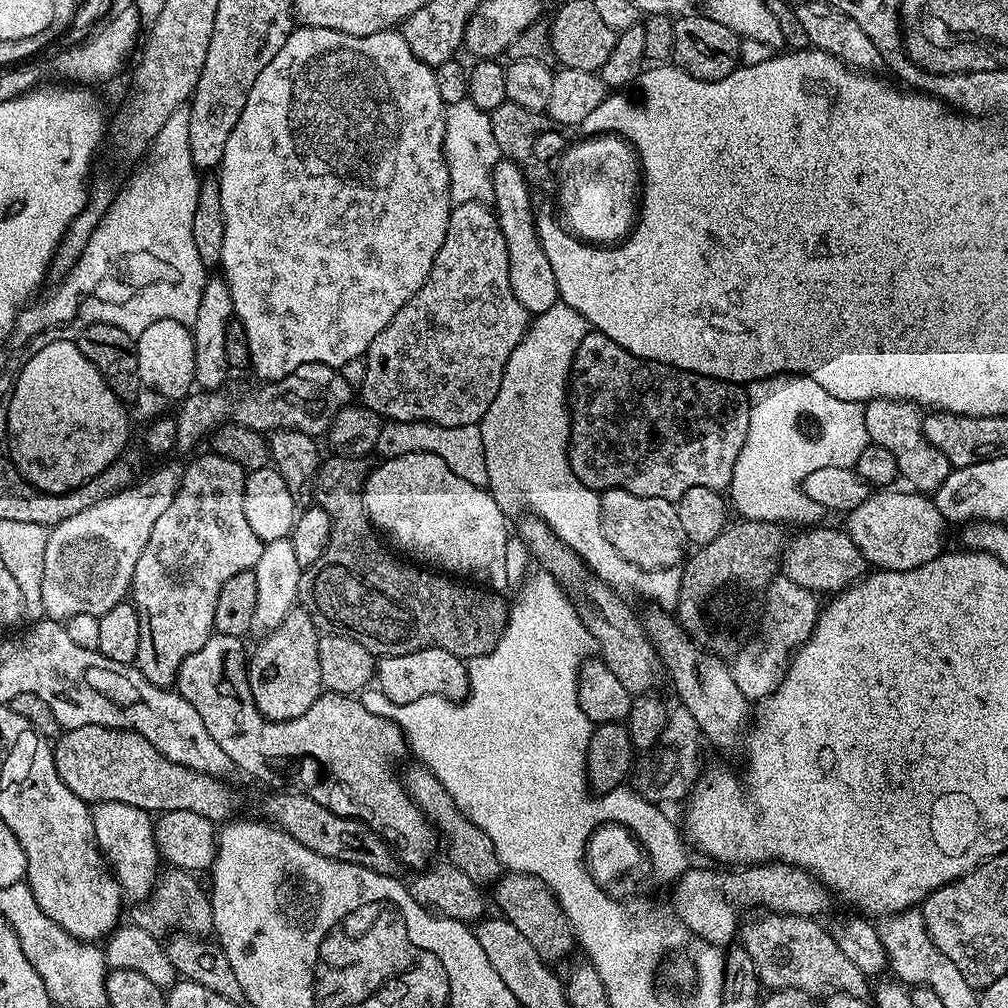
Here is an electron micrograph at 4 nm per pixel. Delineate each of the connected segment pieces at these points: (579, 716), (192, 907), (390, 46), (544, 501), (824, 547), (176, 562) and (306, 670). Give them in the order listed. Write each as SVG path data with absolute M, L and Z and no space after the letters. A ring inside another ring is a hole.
M543 570L537 571L537 576L532 576L524 584L524 589L520 592L520 597L510 604L508 614L508 624L504 632L500 635L500 640L485 656L475 656L473 660L467 661L468 665L468 695L463 700L447 700L444 696L423 696L418 698L418 702L409 704L395 704L378 690L368 690L363 693L362 699L366 710L370 714L384 716L387 720L392 720L404 732L404 739L407 745L421 756L425 767L428 767L433 774L444 783L446 790L454 798L454 802L469 816L472 821L480 827L490 838L490 842L496 851L496 857L500 859L501 865L510 872L525 872L541 882L551 890L556 896L560 909L566 914L566 918L572 926L575 941L584 947L587 959L593 968L598 970L598 974L605 984L608 980L628 980L628 976L612 976L612 932L616 932L616 908L612 908L612 902L608 901L608 892L612 892L612 878L602 880L592 866L610 866L610 864L600 864L600 858L606 856L606 846L608 850L612 848L615 852L620 852L628 848L628 888L636 888L636 880L644 884L644 880L654 880L658 886L671 885L674 882L676 872L668 872L666 868L666 858L670 856L670 826L674 823L673 817L668 817L664 813L665 809L659 804L645 800L637 791L628 789L628 786L621 786L609 792L602 792L595 796L590 791L587 774L587 747L590 746L590 738L594 725L590 718L582 710L578 702L578 686L576 680L580 676L580 665L589 655L588 647L593 647L594 641L586 626L580 623L580 616L576 612L567 592L560 587L560 582Z
M165 869L157 877L156 885L148 899L133 910L131 923L159 940L165 939L173 930L185 935L207 935L213 929L212 899L207 889L203 889L195 878L197 877L191 871Z
M300 26L288 35L286 46L282 46L282 50L278 50L278 54L274 54L270 66L266 66L266 70L262 70L262 74L258 74L258 82L254 82L254 86L246 98L246 106L242 106L242 114L238 118L234 130L230 130L230 138L226 138L226 150L222 154L222 162L218 169L222 214L224 215L224 237L222 238L222 254L220 255L219 267L224 268L222 276L228 282L228 289L232 295L232 310L239 327L243 329L245 340L248 343L249 358L251 360L250 368L251 371L256 371L257 381L271 382L280 380L283 376L288 376L294 370L298 370L298 366L303 364L325 364L340 370L344 364L350 363L351 360L360 360L369 346L383 337L386 326L392 321L394 314L398 314L398 310L402 310L402 306L406 306L406 302L410 302L410 298L414 298L416 291L428 281L428 275L434 266L434 258L446 238L450 211L448 170L444 162L445 107L443 98L439 96L435 71L415 56L407 39L396 30L379 32L369 36L351 36L350 34L342 34L338 30Z
M563 302L529 323L528 333L506 362L498 394L478 425L486 454L487 487L505 514L512 514L521 504L533 517L545 520L550 530L570 551L580 555L609 588L620 594L637 592L664 606L672 602L672 592L664 592L664 584L656 584L660 576L648 575L648 569L630 563L610 546L602 534L599 495L582 486L570 466L570 377L574 354L589 330L586 317Z
M808 528L789 539L782 553L782 572L806 590L835 594L855 584L866 572L866 563L848 533L836 528Z
M211 450L205 452L205 456L193 455L191 457L193 460L189 464L187 462L183 469L180 488L174 494L173 502L158 518L154 530L150 533L150 540L146 543L146 548L142 550L142 558L138 558L138 566L134 566L130 602L136 607L138 634L140 635L138 638L138 654L134 664L151 684L159 688L172 688L175 685L176 675L182 666L182 662L186 662L186 658L190 654L194 654L198 650L202 650L202 646L206 646L206 642L214 635L214 606L218 606L218 593L222 590L222 586L229 578L234 578L234 574L254 569L262 556L265 545L264 541L260 540L259 536L254 534L254 530L250 528L250 522L247 521L246 512L243 510L246 470L242 466L238 466L238 462L230 462L230 458L222 458Z
M294 606L282 622L273 627L253 656L249 657L248 680L255 704L268 720L300 717L321 695L323 684L318 663L320 632L315 619L304 608Z

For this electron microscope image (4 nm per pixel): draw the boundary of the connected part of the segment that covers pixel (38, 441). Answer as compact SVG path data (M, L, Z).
M58 340L31 358L16 383L8 411L11 459L28 483L61 496L121 459L128 440L125 405L72 340Z

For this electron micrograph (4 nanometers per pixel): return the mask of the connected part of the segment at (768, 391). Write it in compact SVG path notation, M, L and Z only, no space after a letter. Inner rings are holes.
M785 374L782 376L767 376L764 380L756 380L754 383L747 385L746 395L748 398L748 405L750 406L750 428L746 430L746 442L742 442L742 454L738 454L738 462L734 462L734 474L732 475L732 483L730 485L730 493L732 492L732 500L731 503L734 505L736 503L736 508L741 512L740 516L745 520L761 520L762 522L770 522L771 524L780 524L781 522L785 522L784 520L792 520L796 516L796 492L798 496L798 486L803 485L804 479L808 477L810 474L814 474L814 470L822 470L824 466L842 466L843 468L852 468L858 462L858 454L862 454L862 450L866 450L866 446L870 443L867 430L866 430L866 422L864 421L864 409L861 405L855 404L854 402L850 402L849 400L839 400L838 398L831 396L829 392L826 390L822 390L822 386L818 386L818 382L814 382L808 376L801 376L799 374ZM796 414L808 414L810 418L808 418L808 428L806 428L806 432L802 432L800 434L800 430L796 428Z

